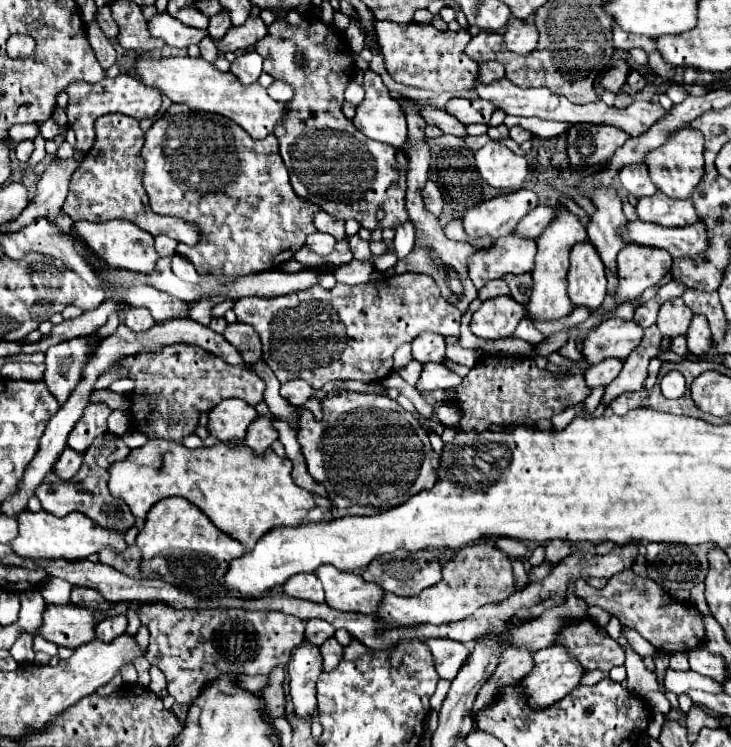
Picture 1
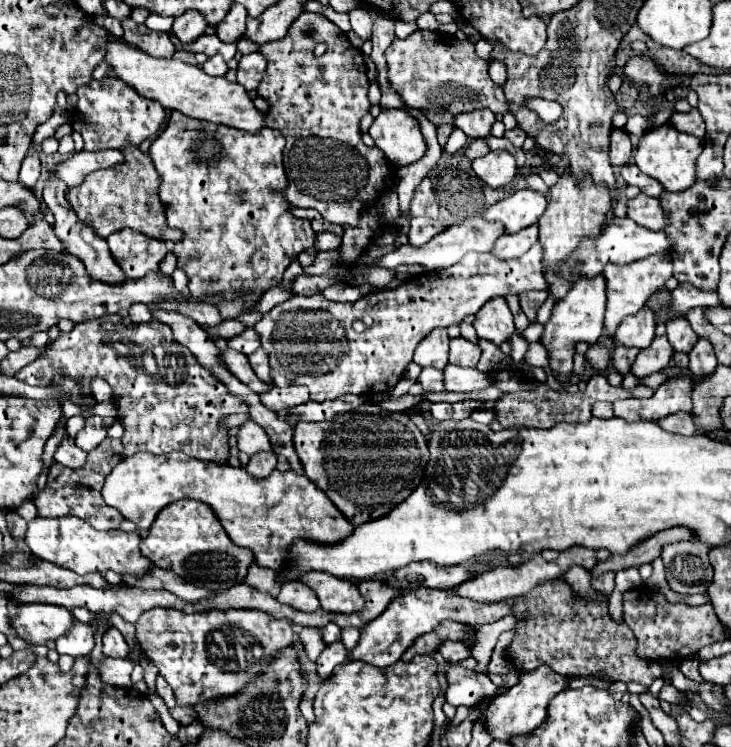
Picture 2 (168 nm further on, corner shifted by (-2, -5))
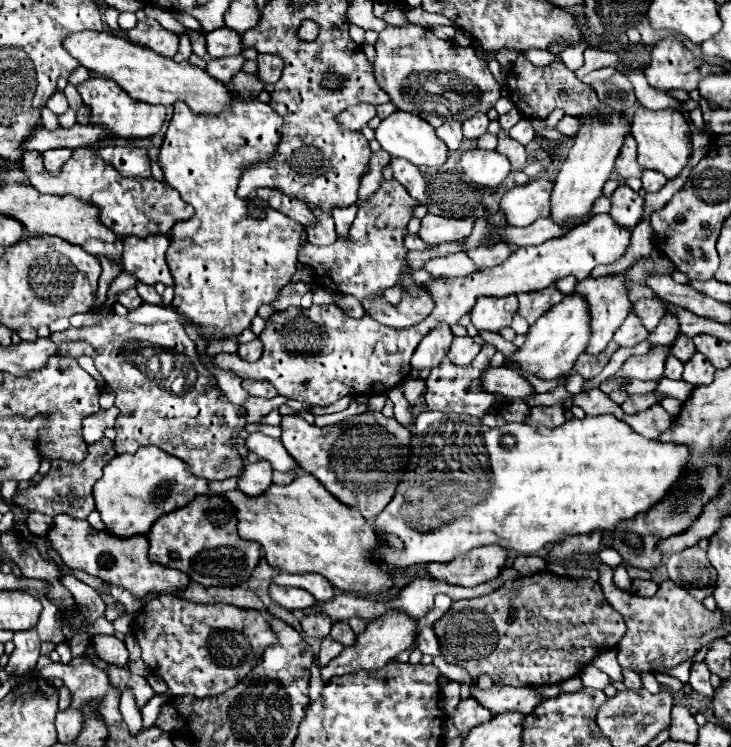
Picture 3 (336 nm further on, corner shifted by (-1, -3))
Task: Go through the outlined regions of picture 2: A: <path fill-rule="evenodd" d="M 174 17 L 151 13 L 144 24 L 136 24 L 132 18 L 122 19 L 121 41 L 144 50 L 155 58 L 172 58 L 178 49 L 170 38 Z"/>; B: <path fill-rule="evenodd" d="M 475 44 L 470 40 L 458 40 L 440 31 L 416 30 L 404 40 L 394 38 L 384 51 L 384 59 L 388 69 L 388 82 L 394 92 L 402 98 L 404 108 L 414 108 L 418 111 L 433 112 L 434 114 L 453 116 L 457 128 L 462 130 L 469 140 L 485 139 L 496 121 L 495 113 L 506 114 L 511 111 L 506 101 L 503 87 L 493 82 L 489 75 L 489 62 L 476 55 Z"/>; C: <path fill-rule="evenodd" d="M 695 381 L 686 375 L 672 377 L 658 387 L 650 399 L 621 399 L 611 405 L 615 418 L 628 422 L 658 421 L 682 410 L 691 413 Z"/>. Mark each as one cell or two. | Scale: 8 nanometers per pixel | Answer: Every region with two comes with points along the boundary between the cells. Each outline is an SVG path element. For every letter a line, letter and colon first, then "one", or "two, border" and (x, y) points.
A: two, border (144, 24), (151, 29), (169, 34)
B: two, border (494, 113), (487, 108), (473, 109), (469, 112), (460, 113), (455, 119)
C: one

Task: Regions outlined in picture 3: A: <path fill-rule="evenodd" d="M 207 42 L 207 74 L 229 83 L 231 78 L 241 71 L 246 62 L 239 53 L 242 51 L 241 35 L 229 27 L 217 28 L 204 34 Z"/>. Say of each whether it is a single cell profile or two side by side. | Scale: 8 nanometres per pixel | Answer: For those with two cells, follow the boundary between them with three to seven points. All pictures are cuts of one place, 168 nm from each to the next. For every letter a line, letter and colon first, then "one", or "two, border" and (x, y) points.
A: two, border (238, 55), (223, 57), (208, 58)

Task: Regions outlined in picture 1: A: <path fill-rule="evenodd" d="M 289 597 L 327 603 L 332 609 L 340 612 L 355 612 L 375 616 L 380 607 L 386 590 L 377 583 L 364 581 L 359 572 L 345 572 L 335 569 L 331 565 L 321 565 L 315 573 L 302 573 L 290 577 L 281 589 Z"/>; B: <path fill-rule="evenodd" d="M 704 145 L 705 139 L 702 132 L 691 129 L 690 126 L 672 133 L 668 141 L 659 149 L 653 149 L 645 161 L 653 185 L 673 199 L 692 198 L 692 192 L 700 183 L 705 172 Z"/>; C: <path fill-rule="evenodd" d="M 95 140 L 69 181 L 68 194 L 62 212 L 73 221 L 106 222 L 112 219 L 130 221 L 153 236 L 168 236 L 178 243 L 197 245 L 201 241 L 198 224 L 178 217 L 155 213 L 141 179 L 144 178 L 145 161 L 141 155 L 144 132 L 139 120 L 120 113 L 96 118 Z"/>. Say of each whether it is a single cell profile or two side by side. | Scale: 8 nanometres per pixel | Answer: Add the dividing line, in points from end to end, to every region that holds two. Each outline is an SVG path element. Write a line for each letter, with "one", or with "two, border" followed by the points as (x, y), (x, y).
A: two, border (315, 573), (324, 591), (325, 602)
B: one
C: one

